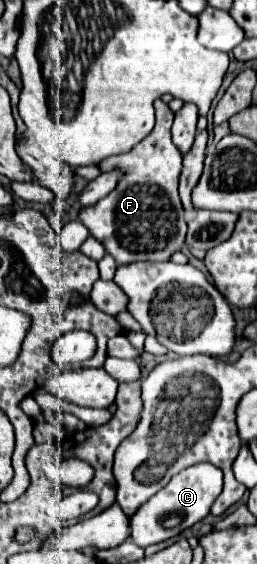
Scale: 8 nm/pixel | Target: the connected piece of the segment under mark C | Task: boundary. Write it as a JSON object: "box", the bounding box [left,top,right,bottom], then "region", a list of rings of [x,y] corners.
{"box":[131,464,223,548],"region":[[[195,464],[191,468],[185,468],[183,472],[175,474],[165,488],[161,488],[155,496],[151,496],[131,518],[131,538],[141,548],[147,548],[151,544],[169,540],[183,532],[185,528],[191,528],[195,522],[203,520],[209,514],[211,504],[219,496],[223,488],[223,474],[213,464]]]}

